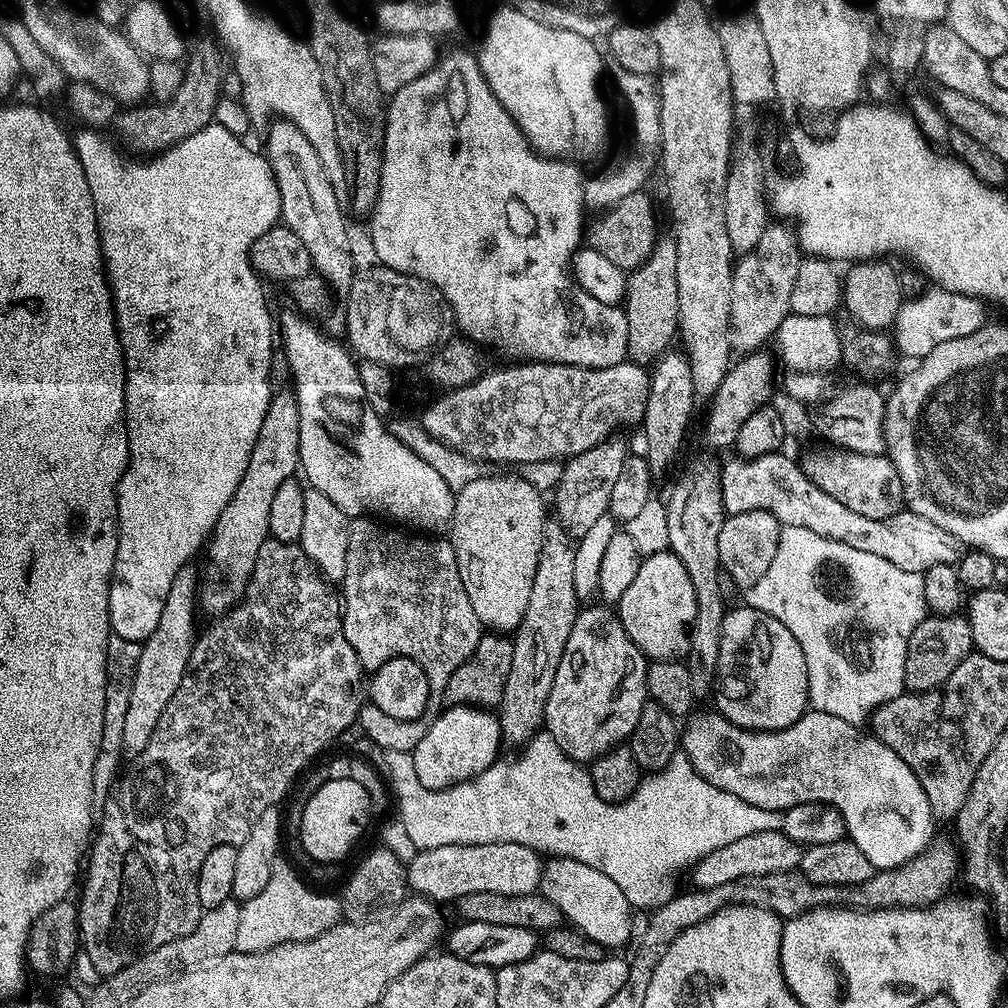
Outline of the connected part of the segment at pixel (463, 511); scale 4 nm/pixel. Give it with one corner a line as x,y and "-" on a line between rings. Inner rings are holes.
480,476
469,484
464,484
456,492
454,502
454,514
452,515
452,526
450,529
450,543
456,561
458,562
458,574
462,574
462,586
466,590
466,598
470,598
470,606
474,606
474,614
478,614
481,625
490,627
500,634
508,634
520,627
522,618
526,614
526,606
530,602
530,590
534,587
534,570
538,570
538,554
542,554
542,538
544,537
544,500
540,492
528,480
520,476

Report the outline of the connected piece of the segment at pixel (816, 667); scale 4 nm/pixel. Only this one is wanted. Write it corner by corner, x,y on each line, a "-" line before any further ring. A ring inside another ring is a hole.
783,526
774,562
770,562
766,574
754,586
743,589
742,600
747,607
778,618
794,634
798,646
802,646
802,654
806,654
809,705
817,712
834,714
834,718
860,726
879,704
890,702
906,691
904,671
910,634
914,634
926,615
923,581
921,573
898,570
894,562
886,562
878,554
854,550
854,546
827,540
814,534
814,530
802,530
802,526

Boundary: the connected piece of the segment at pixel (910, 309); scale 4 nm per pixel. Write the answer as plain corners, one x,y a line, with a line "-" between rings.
935,286
929,287
920,296
905,299
900,305
900,312
894,325
895,347
908,356
923,358
926,354
930,354
930,350
942,346
942,342
966,338
984,327
986,323
984,308
986,308
985,301
977,300
974,296
948,292

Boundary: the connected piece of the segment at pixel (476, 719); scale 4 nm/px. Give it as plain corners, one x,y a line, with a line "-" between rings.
458,704
445,707
436,716
410,755
418,778
427,788
452,788
485,772
501,755
500,744
500,721
491,711

